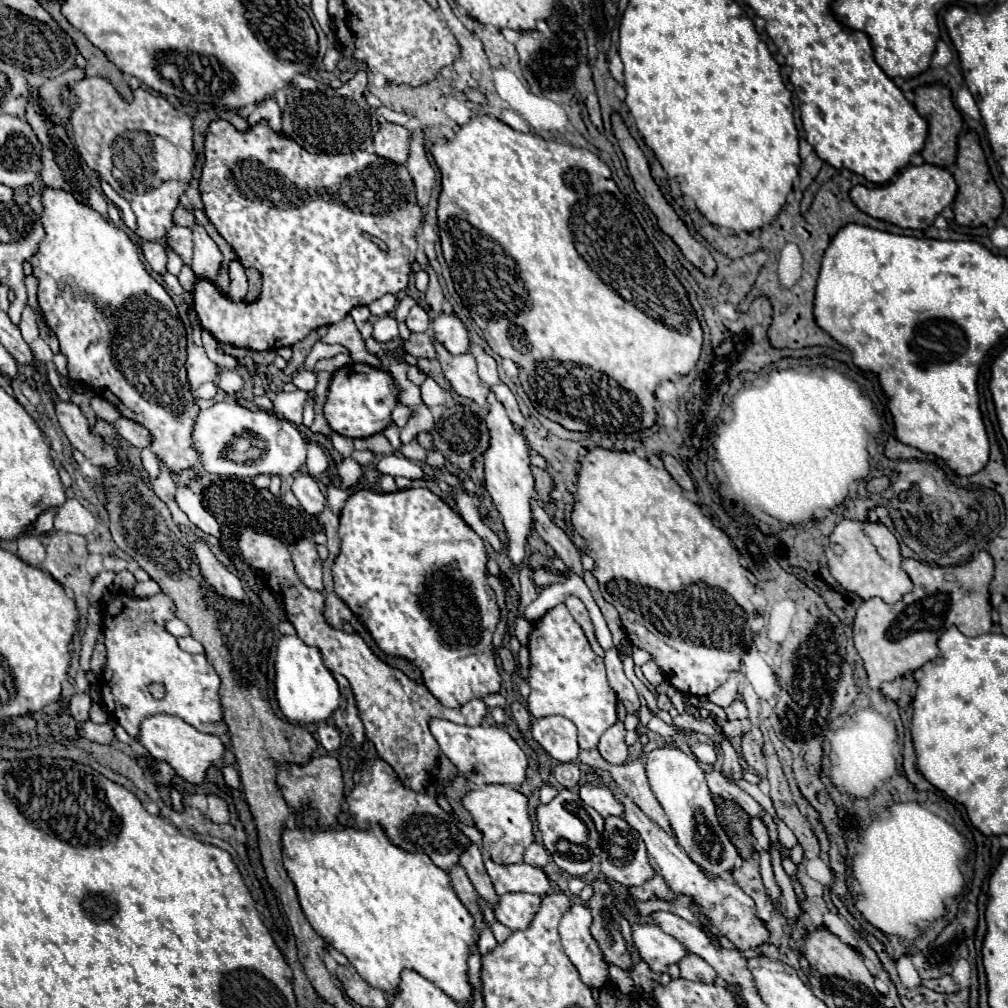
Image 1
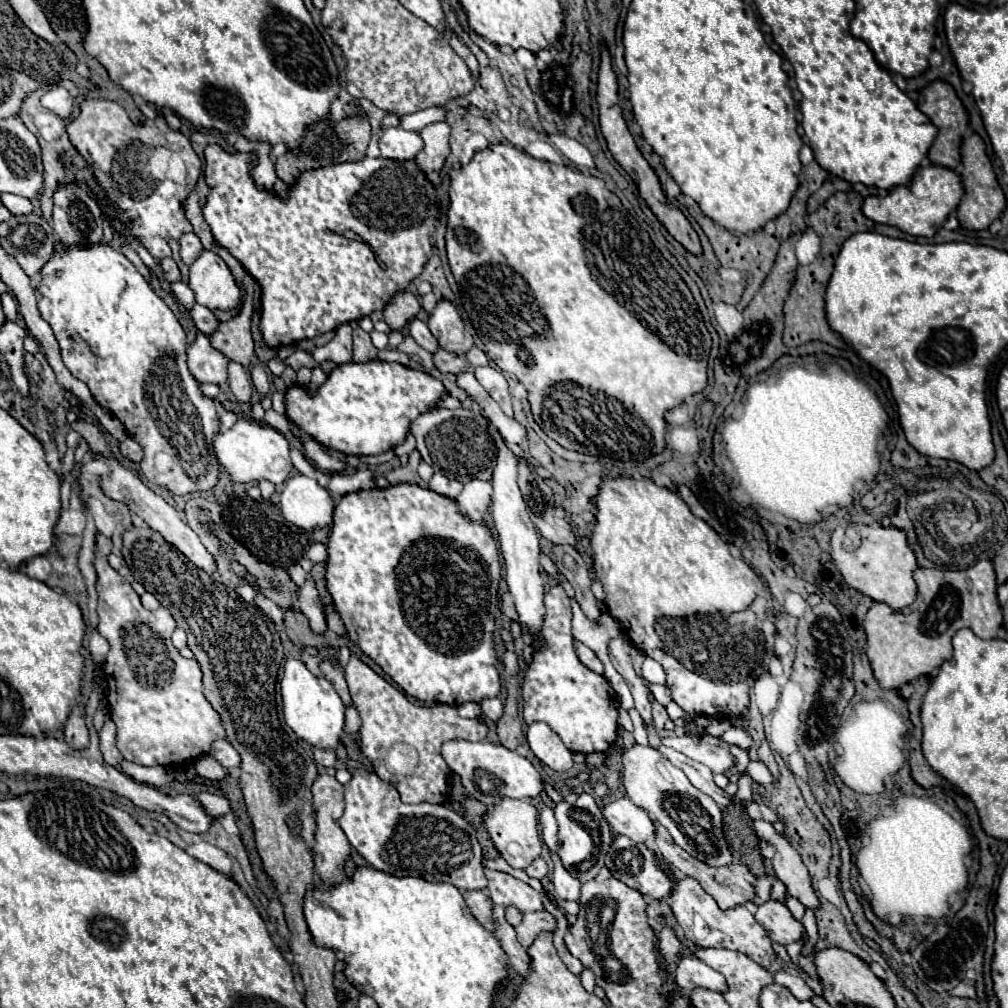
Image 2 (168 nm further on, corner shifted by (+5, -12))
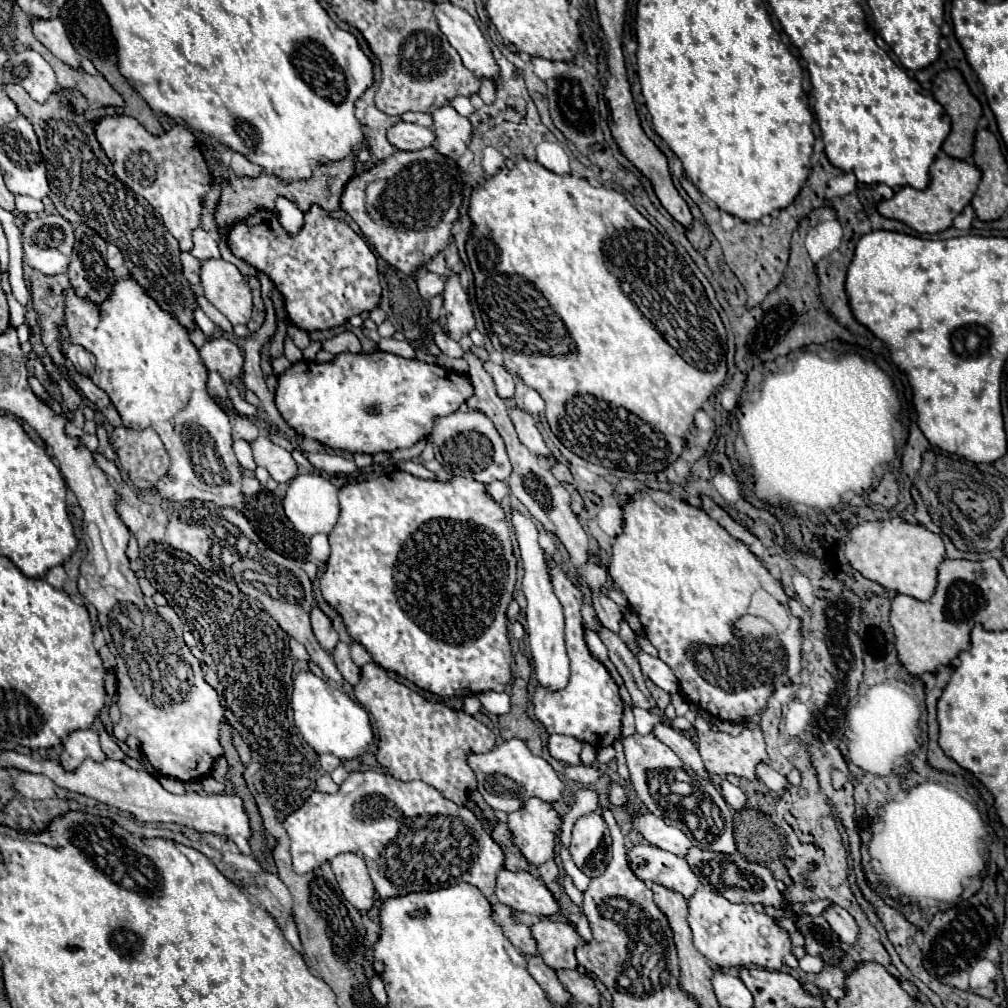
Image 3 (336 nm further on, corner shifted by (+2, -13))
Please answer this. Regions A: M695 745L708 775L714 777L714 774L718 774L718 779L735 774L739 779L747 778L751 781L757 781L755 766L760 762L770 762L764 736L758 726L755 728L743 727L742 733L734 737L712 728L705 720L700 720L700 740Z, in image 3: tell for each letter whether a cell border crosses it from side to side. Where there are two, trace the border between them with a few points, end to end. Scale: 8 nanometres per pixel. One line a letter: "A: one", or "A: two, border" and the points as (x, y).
A: one

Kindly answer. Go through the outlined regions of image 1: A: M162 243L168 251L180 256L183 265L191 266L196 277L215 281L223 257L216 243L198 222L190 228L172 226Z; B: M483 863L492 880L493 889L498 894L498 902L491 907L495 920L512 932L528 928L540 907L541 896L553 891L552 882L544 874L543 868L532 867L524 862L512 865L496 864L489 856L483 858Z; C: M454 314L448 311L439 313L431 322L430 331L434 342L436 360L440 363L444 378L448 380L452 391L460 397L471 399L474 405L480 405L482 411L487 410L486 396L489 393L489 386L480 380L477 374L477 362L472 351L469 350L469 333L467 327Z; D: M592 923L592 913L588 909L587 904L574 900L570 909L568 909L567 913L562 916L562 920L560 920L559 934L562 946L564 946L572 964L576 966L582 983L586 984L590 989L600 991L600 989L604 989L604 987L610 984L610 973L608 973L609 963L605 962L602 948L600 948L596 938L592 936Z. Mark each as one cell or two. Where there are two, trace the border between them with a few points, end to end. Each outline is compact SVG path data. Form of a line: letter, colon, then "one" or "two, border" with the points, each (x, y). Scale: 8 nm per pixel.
A: two, border (190, 228), (192, 238), (191, 265)
B: two, border (498, 896), (508, 891), (531, 892), (540, 896)
C: two, border (435, 342), (439, 342), (456, 355), (469, 351)
D: one

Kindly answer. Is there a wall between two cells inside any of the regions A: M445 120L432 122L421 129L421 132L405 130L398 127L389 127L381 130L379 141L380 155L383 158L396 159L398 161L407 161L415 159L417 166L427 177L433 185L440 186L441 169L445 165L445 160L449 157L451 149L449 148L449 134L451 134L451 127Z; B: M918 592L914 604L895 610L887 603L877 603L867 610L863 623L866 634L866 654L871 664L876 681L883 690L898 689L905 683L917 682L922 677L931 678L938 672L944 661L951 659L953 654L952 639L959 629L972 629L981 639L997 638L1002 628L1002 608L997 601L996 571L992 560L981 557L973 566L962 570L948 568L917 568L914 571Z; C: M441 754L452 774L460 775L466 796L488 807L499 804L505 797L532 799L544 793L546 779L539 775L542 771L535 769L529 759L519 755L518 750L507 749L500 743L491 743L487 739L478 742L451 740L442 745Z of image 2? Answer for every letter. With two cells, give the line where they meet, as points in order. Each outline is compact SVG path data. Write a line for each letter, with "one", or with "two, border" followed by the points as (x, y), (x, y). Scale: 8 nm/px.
A: two, border (419, 132), (418, 134), (422, 139), (423, 145), (414, 158)
B: one
C: one

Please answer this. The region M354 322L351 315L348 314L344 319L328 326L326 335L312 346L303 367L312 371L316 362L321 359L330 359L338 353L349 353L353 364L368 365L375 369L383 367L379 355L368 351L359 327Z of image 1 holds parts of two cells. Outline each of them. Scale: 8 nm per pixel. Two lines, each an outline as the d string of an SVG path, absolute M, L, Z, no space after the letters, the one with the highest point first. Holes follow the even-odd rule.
M350 314L346 315L344 319L328 326L326 335L320 338L319 341L328 345L337 344L345 347L349 352L353 364L368 365L375 369L383 367L379 355L368 351L359 327L354 322Z
M318 340L317 343L312 346L310 353L308 353L303 367L305 367L306 370L312 371L316 366L316 362L321 359L330 359L331 357L338 355L338 353L348 354L349 352L345 347L342 347L342 345L328 345Z

